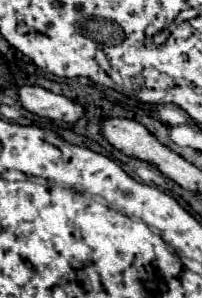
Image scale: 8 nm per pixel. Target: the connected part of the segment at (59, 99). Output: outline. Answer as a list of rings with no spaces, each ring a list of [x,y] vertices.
[[[20,87],[20,101],[30,113],[48,119],[76,123],[80,117],[84,117],[84,107],[80,103],[42,87]]]

